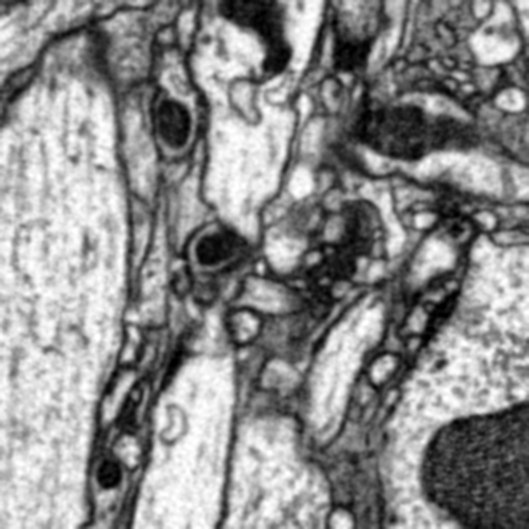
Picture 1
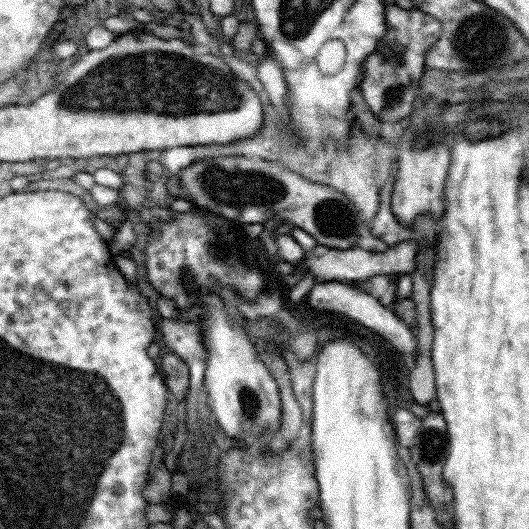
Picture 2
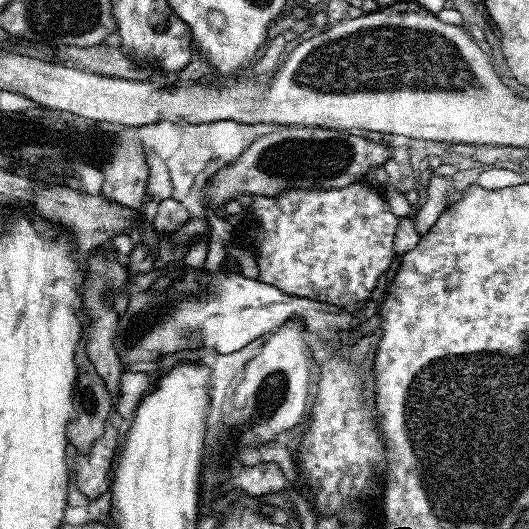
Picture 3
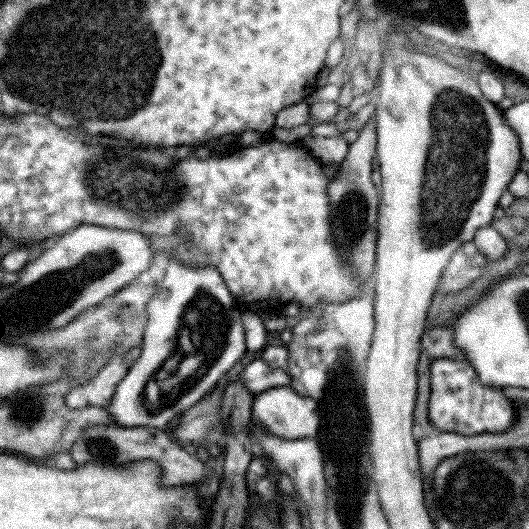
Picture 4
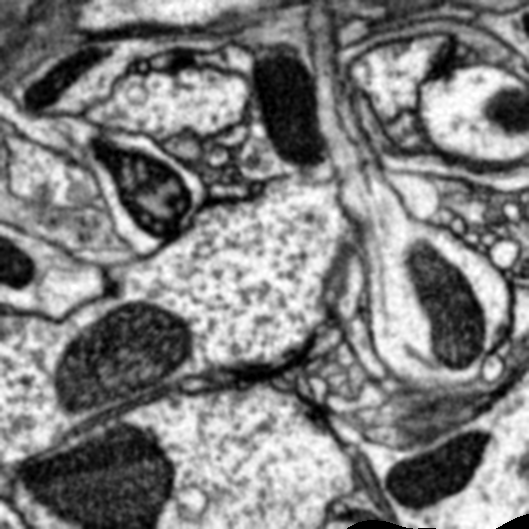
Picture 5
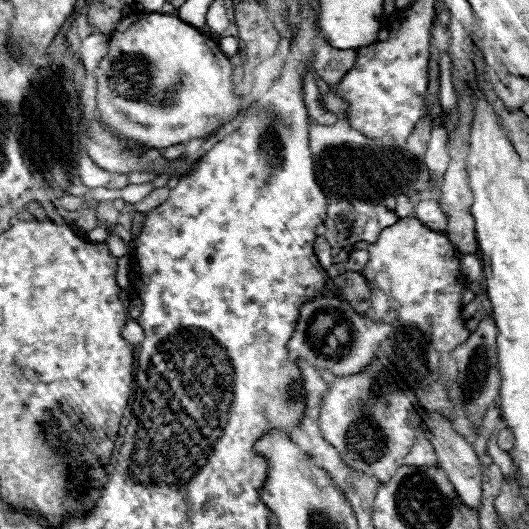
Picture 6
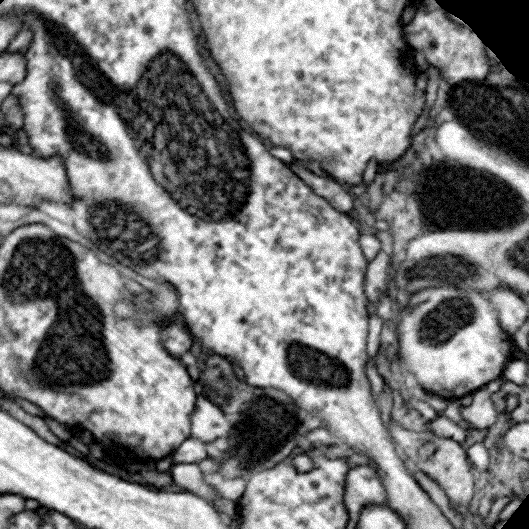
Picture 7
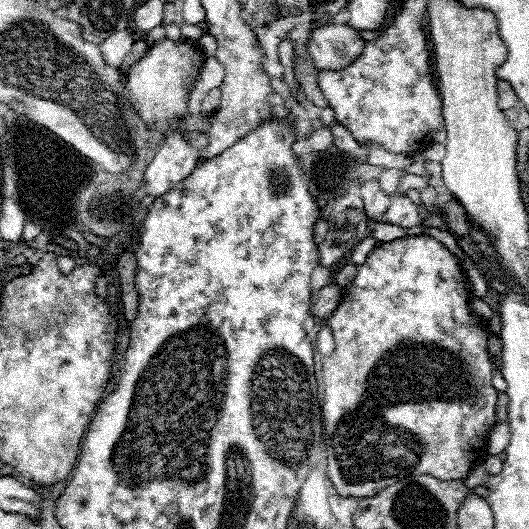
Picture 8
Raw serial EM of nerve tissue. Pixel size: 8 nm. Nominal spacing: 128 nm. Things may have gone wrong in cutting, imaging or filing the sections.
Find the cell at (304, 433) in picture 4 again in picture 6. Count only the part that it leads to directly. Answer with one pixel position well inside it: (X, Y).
(415, 276)

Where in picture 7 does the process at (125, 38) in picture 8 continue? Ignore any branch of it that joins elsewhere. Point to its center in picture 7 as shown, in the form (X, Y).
(513, 312)

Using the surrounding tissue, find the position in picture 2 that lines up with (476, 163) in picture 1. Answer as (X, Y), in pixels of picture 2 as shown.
(88, 113)

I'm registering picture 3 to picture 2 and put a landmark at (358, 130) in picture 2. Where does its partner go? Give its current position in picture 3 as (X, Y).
(187, 98)

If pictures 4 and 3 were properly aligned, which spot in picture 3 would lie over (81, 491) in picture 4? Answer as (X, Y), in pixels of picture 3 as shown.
(34, 404)

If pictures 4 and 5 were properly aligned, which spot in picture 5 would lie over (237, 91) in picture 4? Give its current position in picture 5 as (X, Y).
(248, 422)

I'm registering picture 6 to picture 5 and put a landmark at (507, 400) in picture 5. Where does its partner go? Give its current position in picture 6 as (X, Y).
(49, 38)

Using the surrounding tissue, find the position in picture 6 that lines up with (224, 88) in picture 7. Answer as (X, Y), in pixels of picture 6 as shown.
(111, 415)

